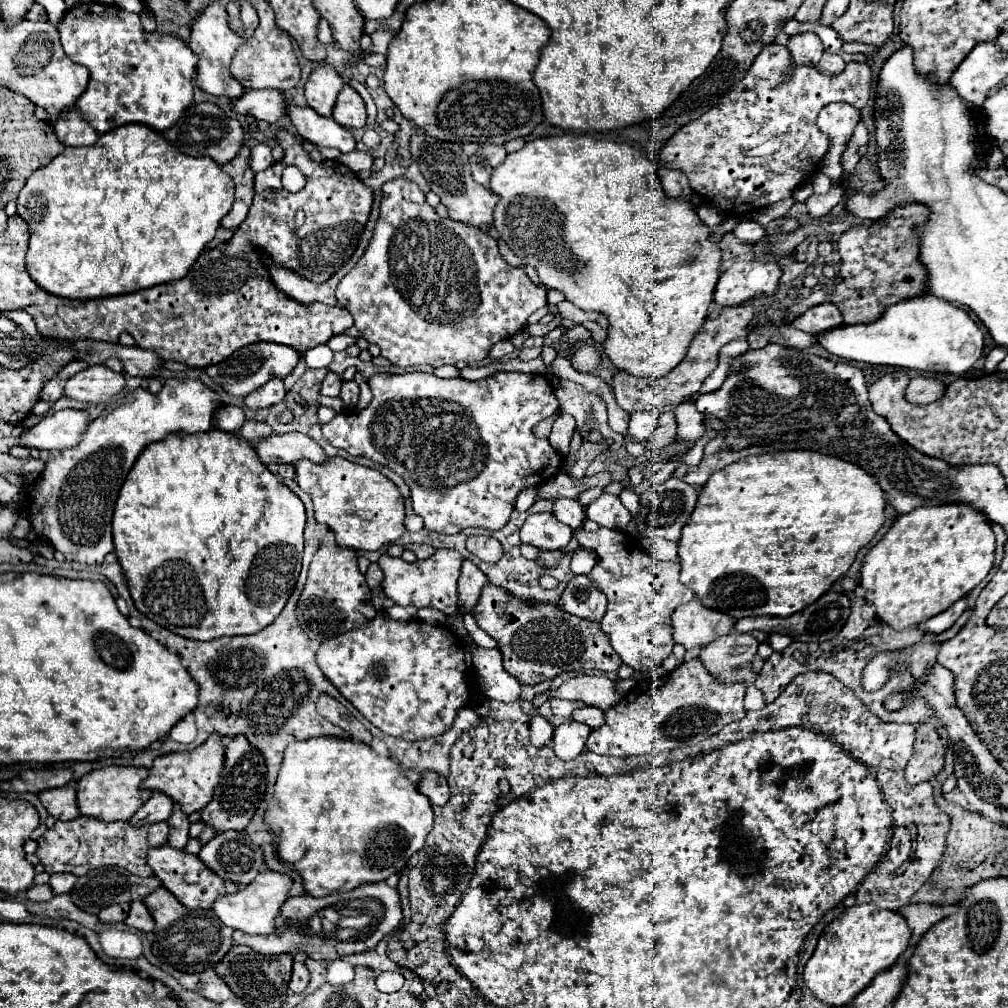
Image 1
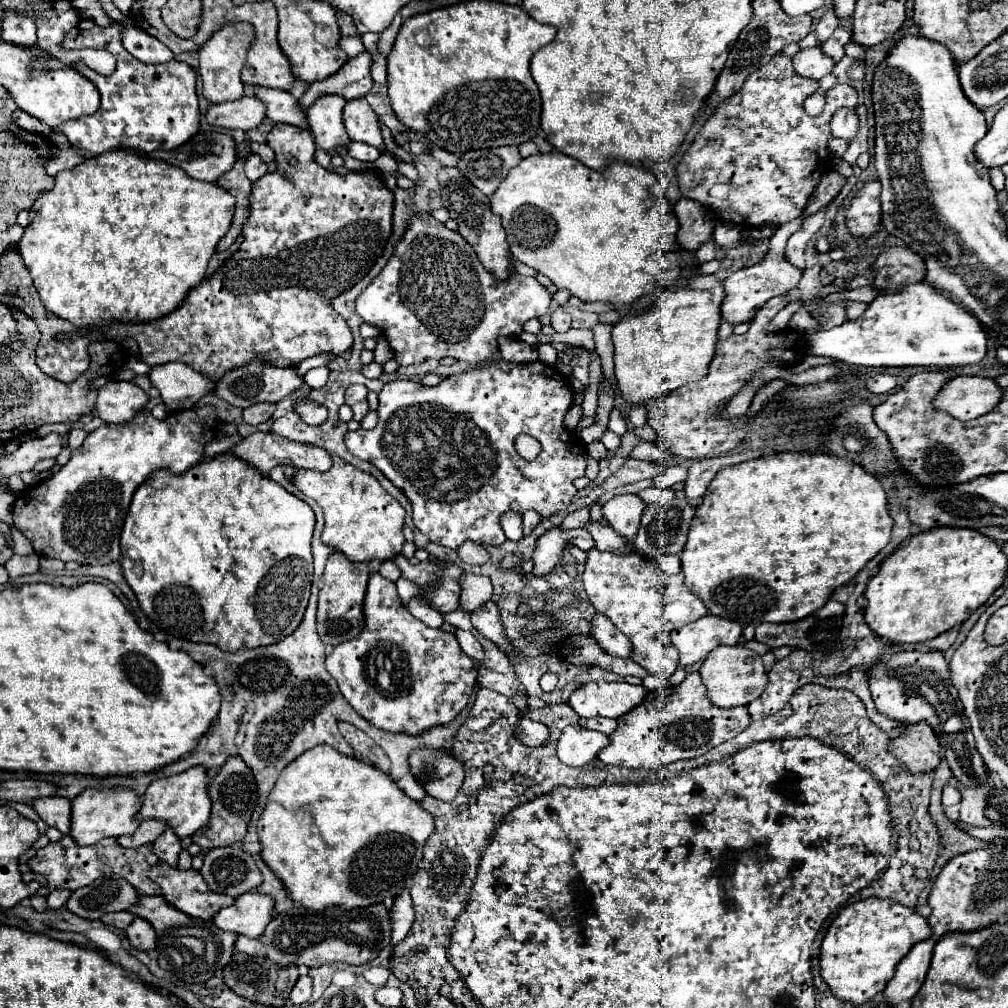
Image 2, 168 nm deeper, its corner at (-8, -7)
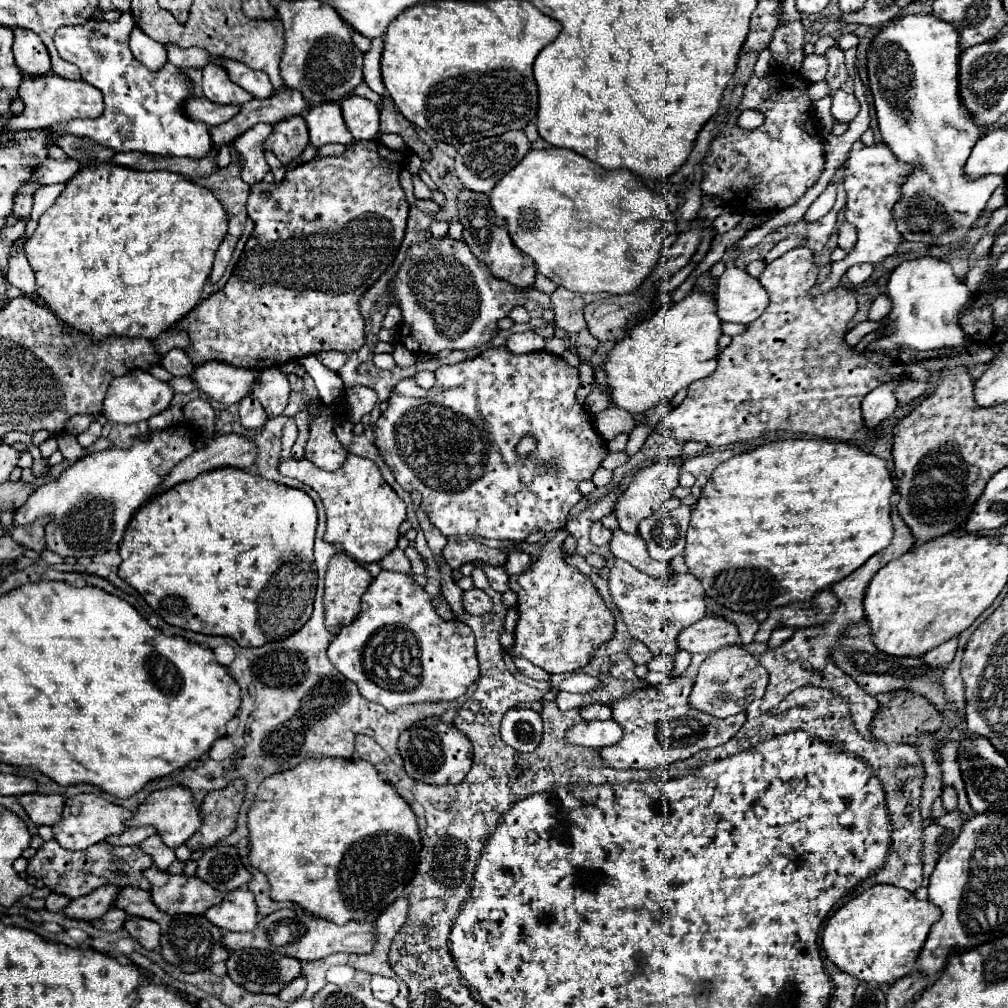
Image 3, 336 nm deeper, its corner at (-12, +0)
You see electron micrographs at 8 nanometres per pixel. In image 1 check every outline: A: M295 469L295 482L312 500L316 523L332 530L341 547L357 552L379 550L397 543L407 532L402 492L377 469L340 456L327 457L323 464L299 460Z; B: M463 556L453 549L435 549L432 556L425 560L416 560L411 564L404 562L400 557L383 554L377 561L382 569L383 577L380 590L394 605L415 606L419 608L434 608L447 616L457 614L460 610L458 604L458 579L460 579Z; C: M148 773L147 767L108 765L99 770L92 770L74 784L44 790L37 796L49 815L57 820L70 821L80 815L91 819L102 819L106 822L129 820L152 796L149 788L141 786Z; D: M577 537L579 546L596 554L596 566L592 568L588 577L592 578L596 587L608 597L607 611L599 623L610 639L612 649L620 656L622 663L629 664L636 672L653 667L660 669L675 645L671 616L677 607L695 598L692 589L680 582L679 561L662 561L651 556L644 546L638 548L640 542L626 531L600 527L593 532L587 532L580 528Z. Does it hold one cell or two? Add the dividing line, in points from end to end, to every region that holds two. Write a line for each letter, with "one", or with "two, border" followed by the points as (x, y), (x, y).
A: one
B: one
C: two, border (74, 784), (76, 806), (81, 814)
D: one

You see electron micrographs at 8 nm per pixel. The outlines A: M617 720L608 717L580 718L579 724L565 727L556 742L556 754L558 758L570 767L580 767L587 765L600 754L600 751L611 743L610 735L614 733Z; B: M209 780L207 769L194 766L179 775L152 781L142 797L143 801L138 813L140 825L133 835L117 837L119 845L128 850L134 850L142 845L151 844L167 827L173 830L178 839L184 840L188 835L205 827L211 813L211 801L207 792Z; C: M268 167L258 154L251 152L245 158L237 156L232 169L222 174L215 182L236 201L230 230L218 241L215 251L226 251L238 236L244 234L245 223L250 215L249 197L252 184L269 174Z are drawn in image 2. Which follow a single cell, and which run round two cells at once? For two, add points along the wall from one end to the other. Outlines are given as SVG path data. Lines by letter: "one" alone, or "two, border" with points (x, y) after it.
A: two, border (579, 723), (583, 728), (598, 730), (609, 736)
B: two, border (141, 822), (147, 818), (155, 818), (167, 826)
C: two, border (245, 157), (245, 176), (252, 183)

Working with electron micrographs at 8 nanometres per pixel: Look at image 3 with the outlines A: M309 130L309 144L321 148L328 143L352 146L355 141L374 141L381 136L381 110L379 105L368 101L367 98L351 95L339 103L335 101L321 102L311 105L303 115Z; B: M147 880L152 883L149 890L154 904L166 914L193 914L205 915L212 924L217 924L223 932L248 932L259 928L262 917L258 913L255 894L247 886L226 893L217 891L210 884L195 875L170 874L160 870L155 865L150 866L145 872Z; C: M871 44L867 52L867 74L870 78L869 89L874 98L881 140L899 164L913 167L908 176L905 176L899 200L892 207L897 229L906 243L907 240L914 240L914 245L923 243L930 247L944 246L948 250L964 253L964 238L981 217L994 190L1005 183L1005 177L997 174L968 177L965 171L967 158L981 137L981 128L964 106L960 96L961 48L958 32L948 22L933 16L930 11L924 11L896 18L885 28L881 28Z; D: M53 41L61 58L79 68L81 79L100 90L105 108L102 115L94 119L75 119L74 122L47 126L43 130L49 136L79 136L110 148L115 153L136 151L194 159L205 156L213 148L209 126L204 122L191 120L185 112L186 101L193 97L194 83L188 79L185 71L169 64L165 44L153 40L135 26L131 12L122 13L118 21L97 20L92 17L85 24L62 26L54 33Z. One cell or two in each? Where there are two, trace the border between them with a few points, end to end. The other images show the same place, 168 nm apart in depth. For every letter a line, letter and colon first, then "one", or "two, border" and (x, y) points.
A: two, border (339, 102), (345, 126), (355, 140)
B: two, border (224, 895), (221, 902), (212, 905), (205, 914)
C: one
D: two, border (134, 24), (128, 36), (128, 46), (131, 54), (152, 70), (157, 70), (166, 60)

